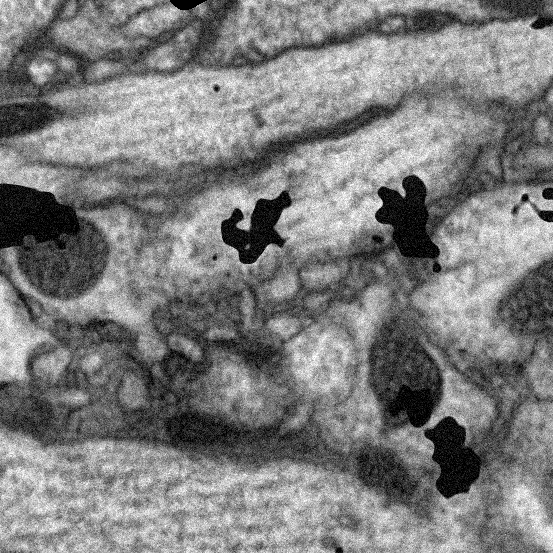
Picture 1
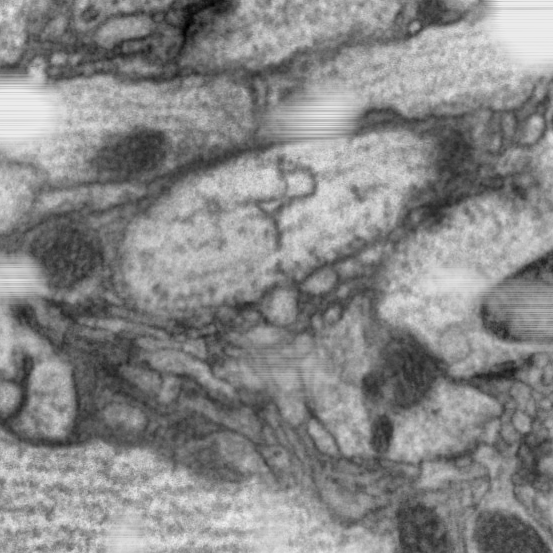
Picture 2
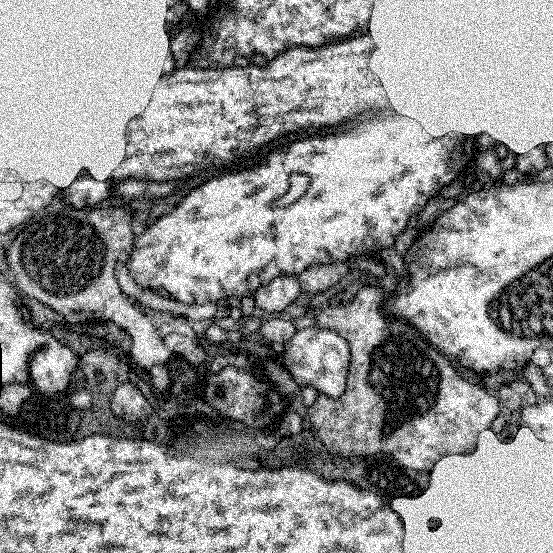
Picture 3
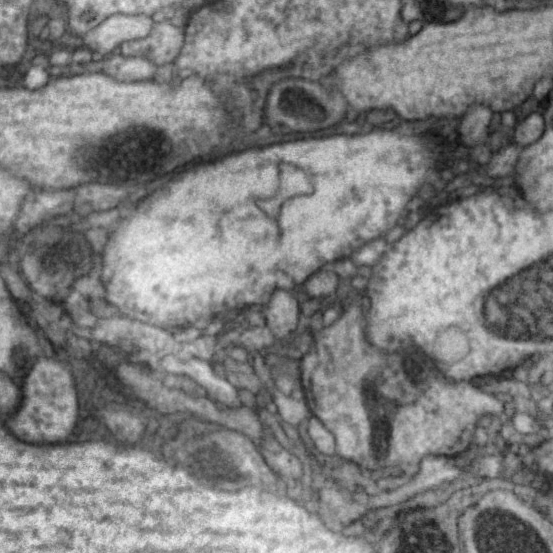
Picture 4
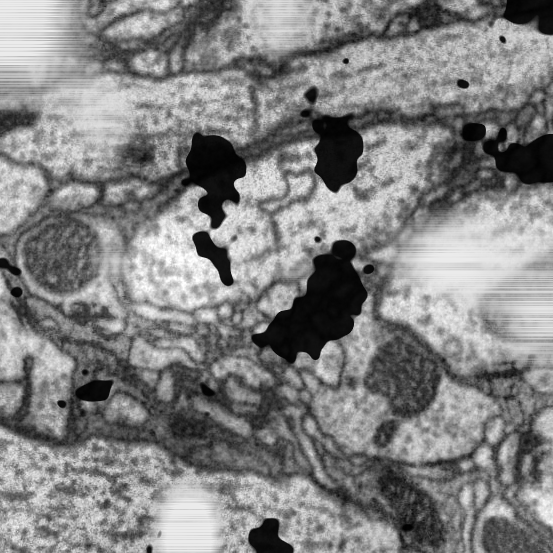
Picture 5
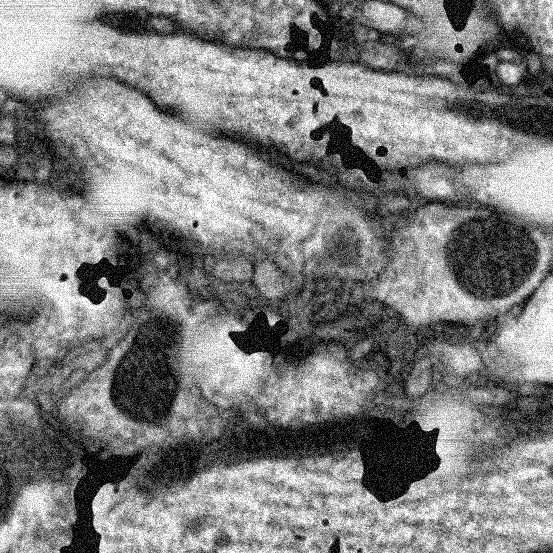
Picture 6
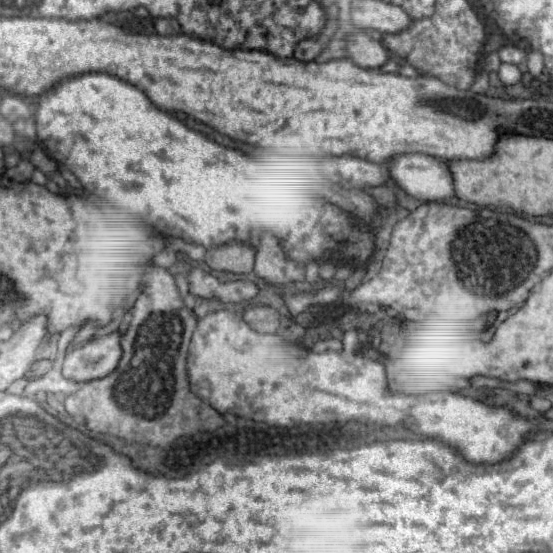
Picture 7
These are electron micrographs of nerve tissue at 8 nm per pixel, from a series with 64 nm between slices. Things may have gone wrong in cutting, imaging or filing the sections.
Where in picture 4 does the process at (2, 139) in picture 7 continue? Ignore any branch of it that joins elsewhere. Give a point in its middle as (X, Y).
(530, 128)

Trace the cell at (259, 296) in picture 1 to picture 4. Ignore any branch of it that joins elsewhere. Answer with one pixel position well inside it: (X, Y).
(282, 311)

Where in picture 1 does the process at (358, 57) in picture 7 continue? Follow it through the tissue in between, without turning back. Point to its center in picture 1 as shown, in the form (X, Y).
(163, 58)

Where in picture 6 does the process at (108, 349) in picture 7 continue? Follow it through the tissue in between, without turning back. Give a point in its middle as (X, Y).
(90, 361)

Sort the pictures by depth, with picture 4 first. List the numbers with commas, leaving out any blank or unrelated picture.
4, 2, 5, 3, 1, 6, 7

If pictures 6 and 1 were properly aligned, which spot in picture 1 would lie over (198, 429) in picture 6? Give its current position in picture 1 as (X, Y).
(354, 429)

